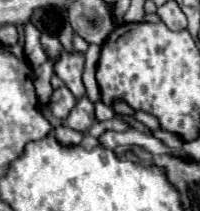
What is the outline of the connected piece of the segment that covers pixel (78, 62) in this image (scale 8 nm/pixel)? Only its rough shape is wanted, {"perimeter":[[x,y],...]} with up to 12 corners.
{"perimeter":[[63,52],[53,72],[71,90],[71,82],[81,82],[83,58]]}

